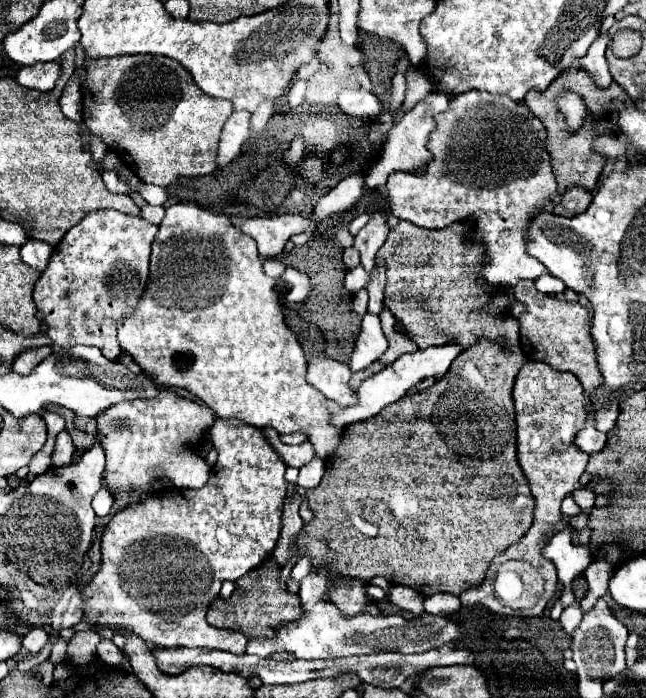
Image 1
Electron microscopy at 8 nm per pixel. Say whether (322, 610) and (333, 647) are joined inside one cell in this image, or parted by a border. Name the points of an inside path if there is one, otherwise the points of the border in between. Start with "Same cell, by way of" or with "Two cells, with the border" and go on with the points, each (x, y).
Same cell, by way of (326, 629)

